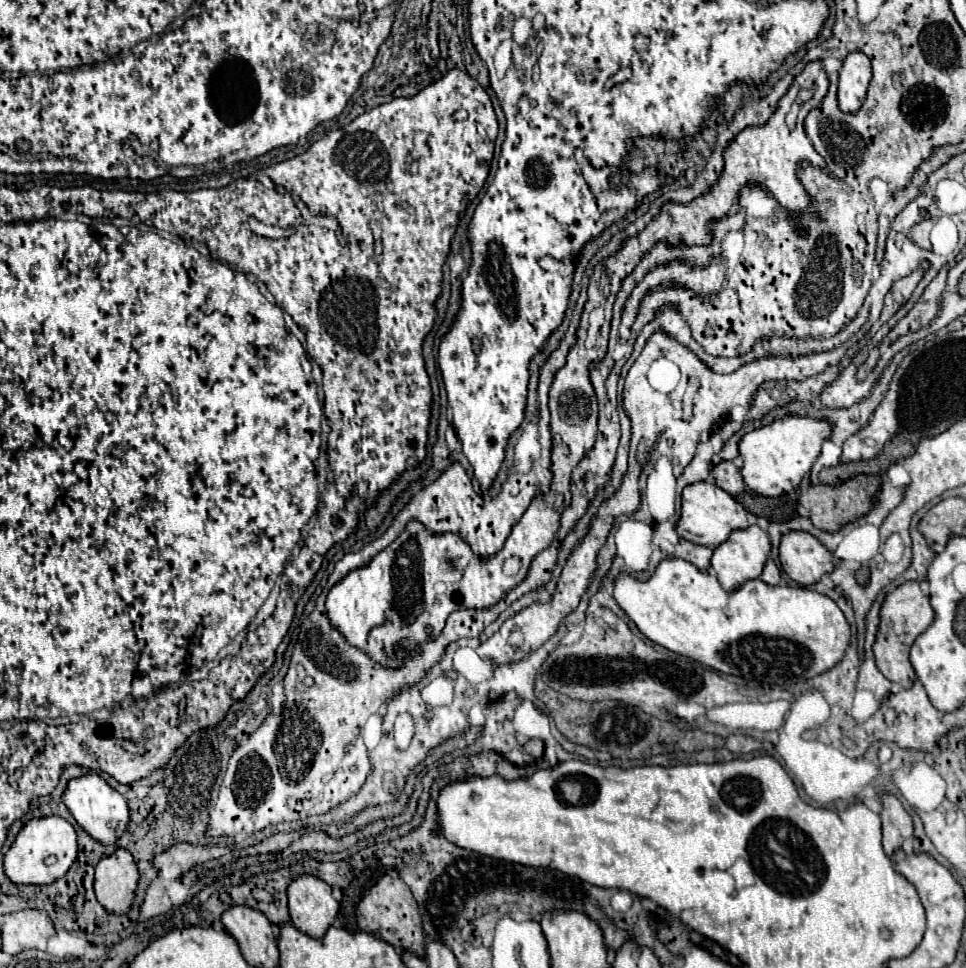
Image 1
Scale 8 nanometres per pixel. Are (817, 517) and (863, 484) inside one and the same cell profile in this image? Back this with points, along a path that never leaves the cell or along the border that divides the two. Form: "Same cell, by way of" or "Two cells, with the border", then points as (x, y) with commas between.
Same cell, by way of (842, 515)

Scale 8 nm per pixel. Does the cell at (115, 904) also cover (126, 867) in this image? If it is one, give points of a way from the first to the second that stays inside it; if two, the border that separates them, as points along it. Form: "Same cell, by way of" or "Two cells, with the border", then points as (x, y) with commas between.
Same cell, by way of (123, 885)

